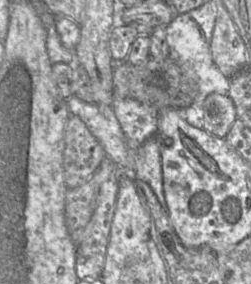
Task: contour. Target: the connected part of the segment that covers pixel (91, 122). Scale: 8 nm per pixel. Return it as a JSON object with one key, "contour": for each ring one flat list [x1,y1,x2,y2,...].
{"contour":[[75,96,66,99,70,115,78,116,87,126,89,131,102,146,106,157,109,158,126,175,132,175,133,180,138,179,149,185,157,197,161,207,166,210,166,200,163,191,163,177,161,155,159,150,158,134,155,134,137,148,131,148,126,141,119,122,109,105,87,103]]}

